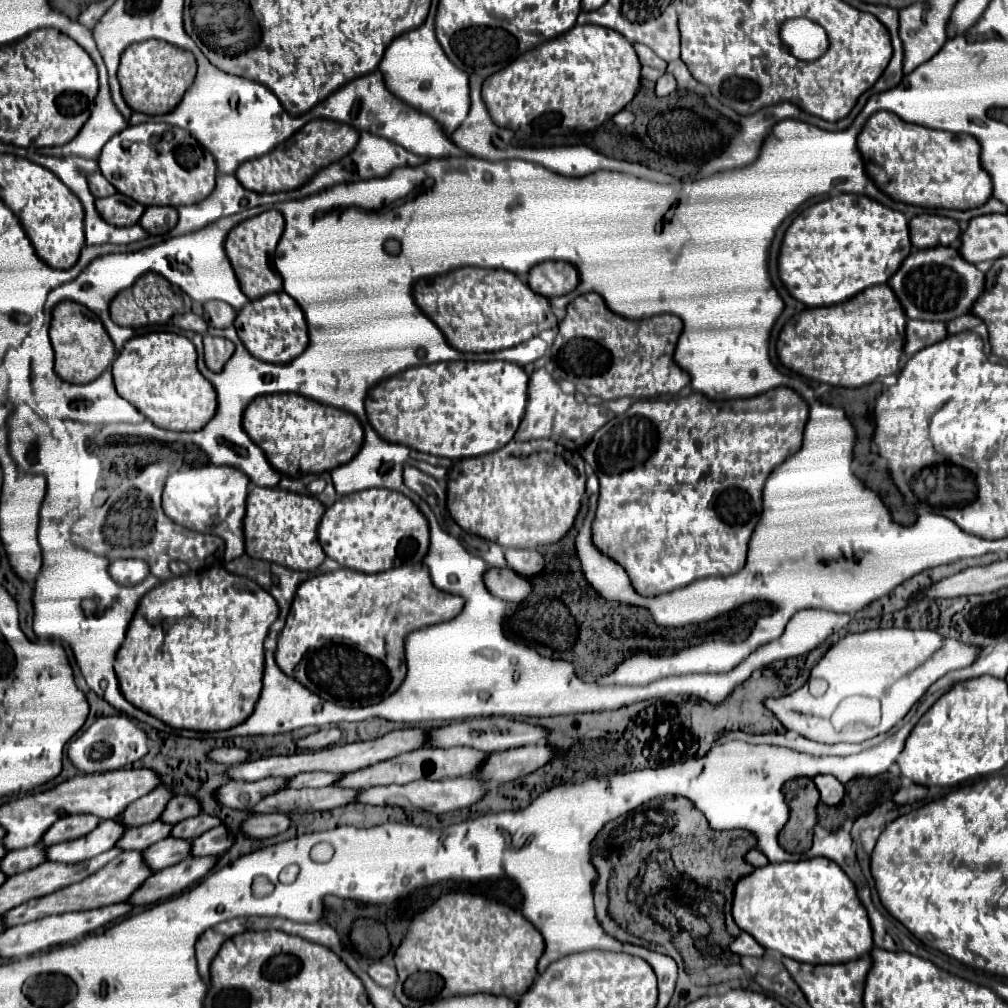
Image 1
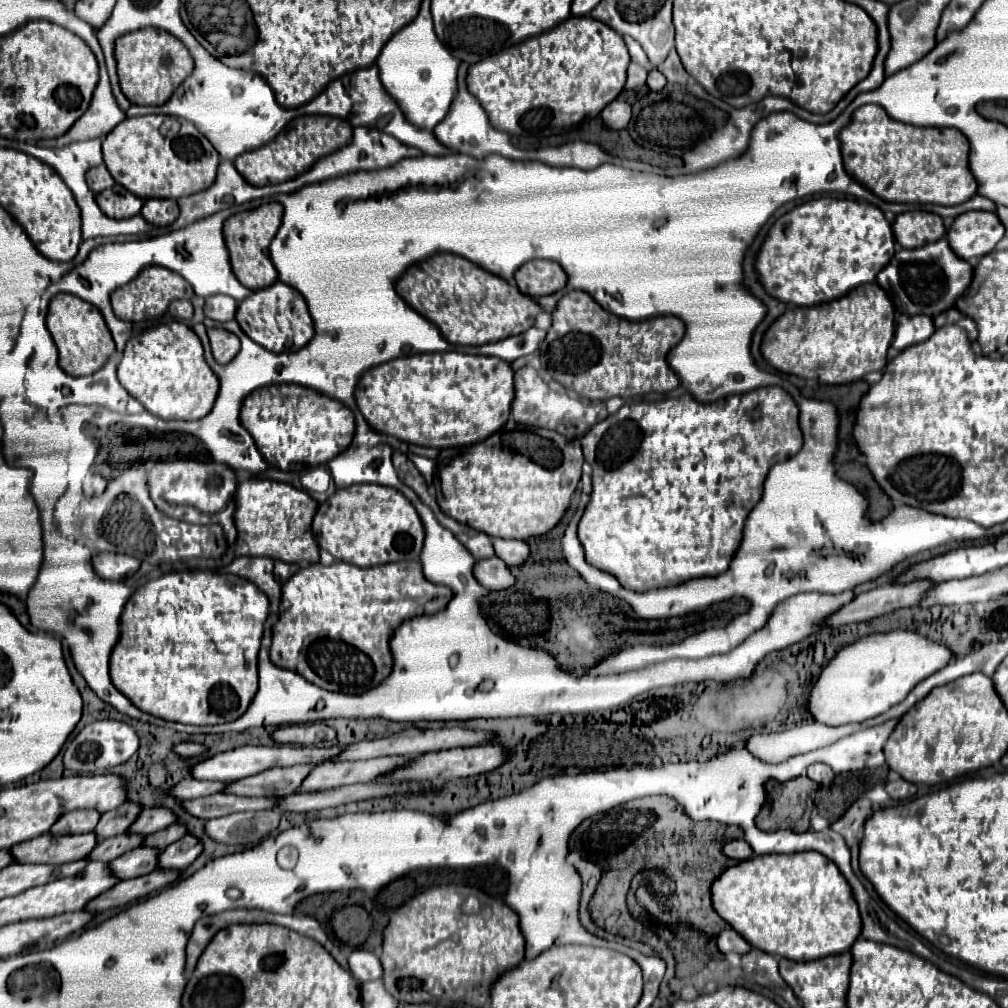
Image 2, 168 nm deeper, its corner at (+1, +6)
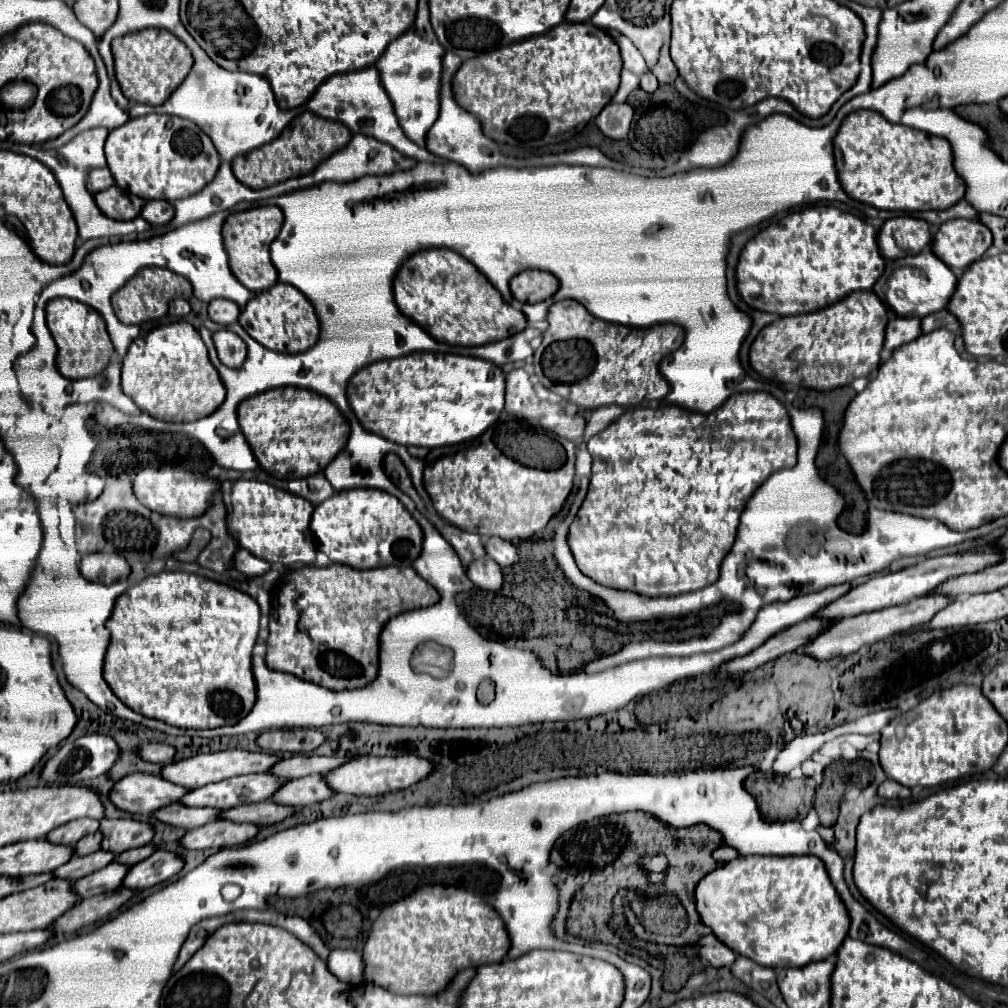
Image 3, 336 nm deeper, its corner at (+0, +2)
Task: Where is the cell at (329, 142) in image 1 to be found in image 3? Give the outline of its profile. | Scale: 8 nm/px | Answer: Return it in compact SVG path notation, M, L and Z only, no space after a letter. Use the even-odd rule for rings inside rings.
M300 113L280 137L268 145L262 145L260 149L254 149L250 153L244 153L232 161L232 171L236 179L240 179L244 185L252 189L264 189L282 181L288 181L292 177L302 177L310 171L314 171L316 165L326 161L332 153L340 151L348 141L352 133L346 125L338 121L328 121L322 117L316 117L314 113Z

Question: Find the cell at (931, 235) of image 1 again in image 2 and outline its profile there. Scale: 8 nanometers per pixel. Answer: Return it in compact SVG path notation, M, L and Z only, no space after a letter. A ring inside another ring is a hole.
M927 211L899 213L891 229L895 229L895 239L905 249L915 249L927 243L935 243L947 233L941 217Z

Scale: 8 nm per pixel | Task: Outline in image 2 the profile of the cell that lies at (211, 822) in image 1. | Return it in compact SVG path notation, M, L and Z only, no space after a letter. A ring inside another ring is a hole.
M175 823L175 825L169 825L167 829L163 829L163 831L159 831L159 833L147 835L147 837L143 839L143 845L145 845L145 847L153 847L153 849L165 849L167 845L175 843L177 839L181 839L185 833L187 833L185 827L179 825L179 823Z

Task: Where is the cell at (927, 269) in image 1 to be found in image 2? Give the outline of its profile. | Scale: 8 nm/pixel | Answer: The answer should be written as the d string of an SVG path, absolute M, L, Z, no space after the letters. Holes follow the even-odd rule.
M947 239L923 245L919 249L899 249L887 267L877 275L875 283L891 297L897 311L907 315L937 315L955 305L955 299L971 285L973 267L959 259Z

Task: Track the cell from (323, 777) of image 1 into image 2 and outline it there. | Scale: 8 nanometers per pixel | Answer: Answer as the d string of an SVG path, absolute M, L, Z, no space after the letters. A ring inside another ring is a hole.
M293 765L287 769L267 769L255 777L243 777L227 783L221 793L241 797L285 797L299 791L301 781L309 775L311 765Z

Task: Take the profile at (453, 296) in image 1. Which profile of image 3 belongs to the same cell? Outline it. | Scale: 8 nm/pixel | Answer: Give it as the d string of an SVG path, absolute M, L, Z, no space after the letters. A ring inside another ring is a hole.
M426 249L412 255L408 261L404 261L394 279L394 299L398 309L408 319L418 323L436 341L444 341L448 345L464 345L464 347L486 345L486 343L508 339L516 333L522 333L528 327L526 315L514 309L512 305L508 305L500 297L498 289L470 261L466 261L462 255L450 249Z

